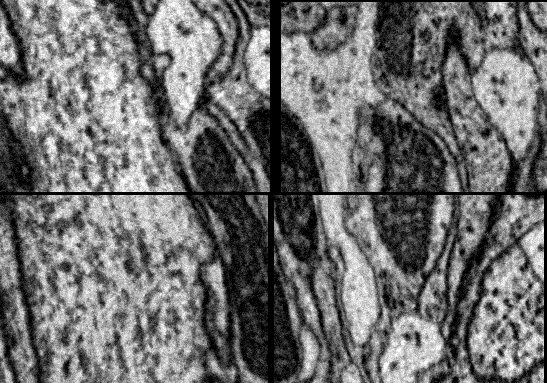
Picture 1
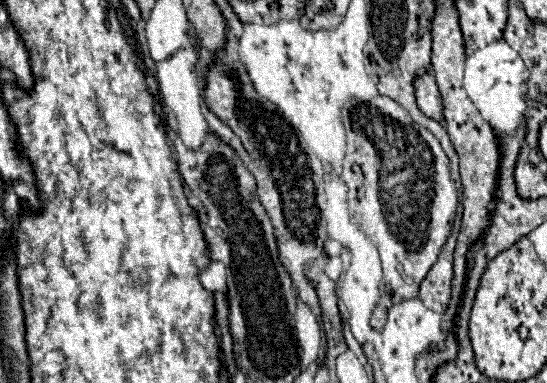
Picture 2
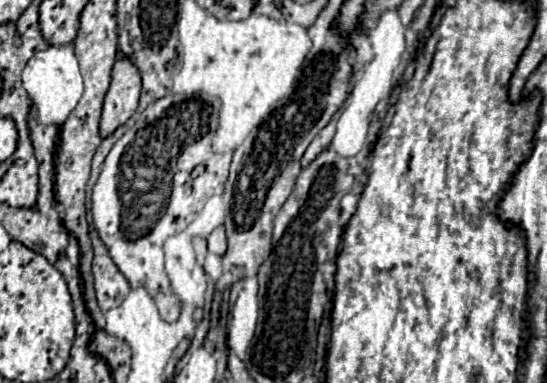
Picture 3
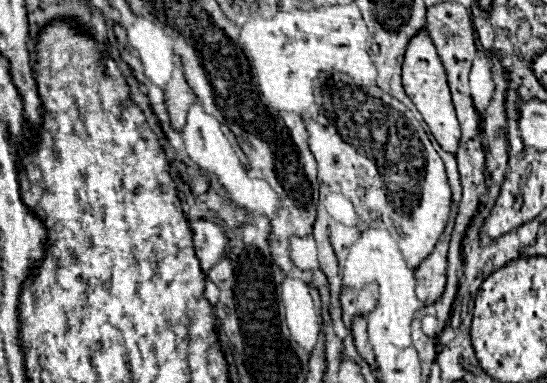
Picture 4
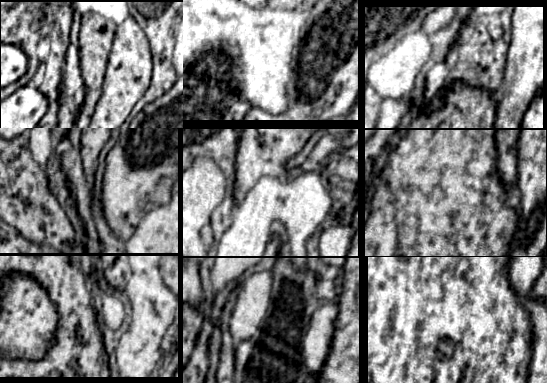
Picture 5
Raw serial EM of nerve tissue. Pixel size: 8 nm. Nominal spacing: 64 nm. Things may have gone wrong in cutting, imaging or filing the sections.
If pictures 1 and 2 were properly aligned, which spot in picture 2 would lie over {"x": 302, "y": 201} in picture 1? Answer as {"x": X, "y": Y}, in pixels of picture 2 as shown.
{"x": 308, "y": 203}

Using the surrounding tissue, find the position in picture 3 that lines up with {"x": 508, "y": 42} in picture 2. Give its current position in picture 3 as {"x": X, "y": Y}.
{"x": 36, "y": 50}

